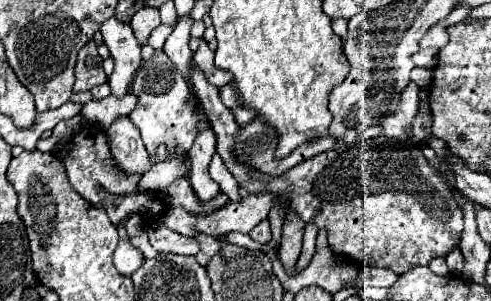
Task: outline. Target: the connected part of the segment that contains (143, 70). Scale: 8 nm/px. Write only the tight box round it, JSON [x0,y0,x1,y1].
[131,51,197,163]

